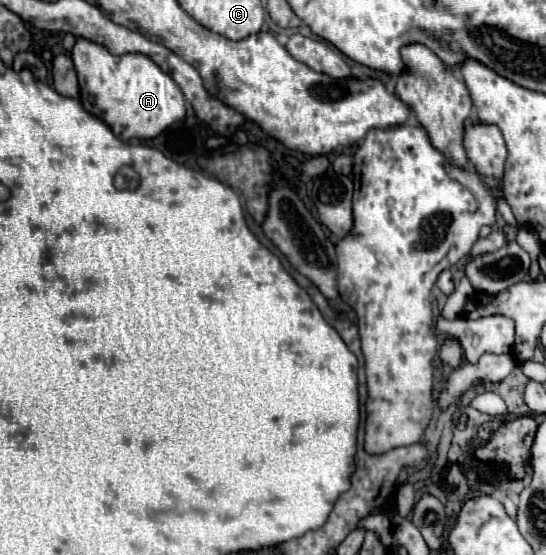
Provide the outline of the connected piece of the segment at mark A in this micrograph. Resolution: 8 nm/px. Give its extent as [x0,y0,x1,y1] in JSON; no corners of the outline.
[72,38,186,140]

